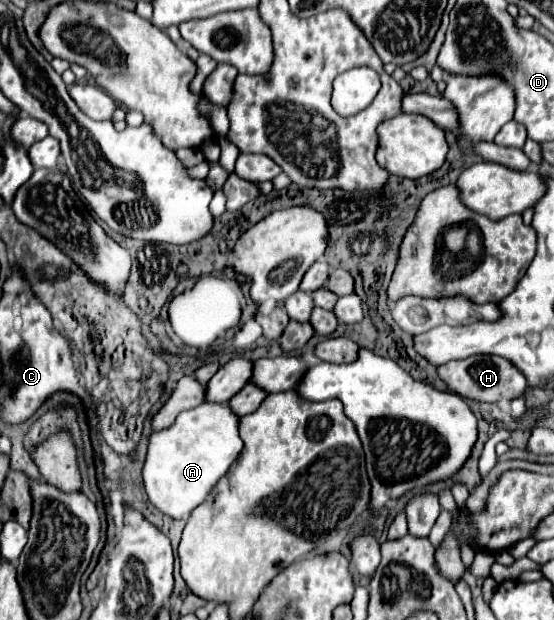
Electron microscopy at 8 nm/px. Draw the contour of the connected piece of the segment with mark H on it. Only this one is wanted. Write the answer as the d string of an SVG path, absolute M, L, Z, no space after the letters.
M477 355L477 357L469 357L469 359L449 361L445 365L439 365L437 373L449 385L449 389L455 391L457 395L473 399L473 401L483 401L483 403L517 399L523 395L523 391L527 387L525 375L517 367L513 367L513 363L509 363L497 355Z

